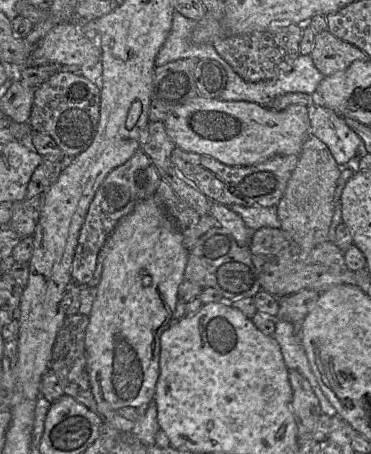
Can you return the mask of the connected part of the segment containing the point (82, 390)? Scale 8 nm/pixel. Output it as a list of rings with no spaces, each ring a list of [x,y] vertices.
[[[82,314],[66,315],[62,326],[57,332],[49,363],[49,368],[55,372],[61,382],[64,393],[73,397],[87,408],[97,413],[97,403],[90,386],[89,374],[85,356],[85,330],[88,316]]]

